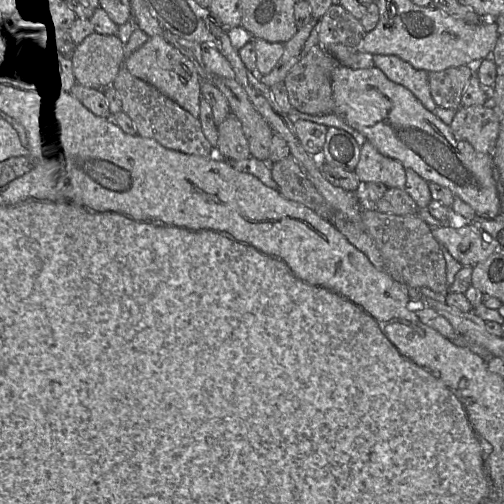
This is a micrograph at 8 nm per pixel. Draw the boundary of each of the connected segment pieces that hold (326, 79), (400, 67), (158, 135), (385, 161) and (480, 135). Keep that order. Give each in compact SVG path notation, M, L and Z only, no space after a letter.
M316 45L312 47L299 62L288 72L284 84L288 92L289 102L296 110L322 116L332 114L334 109L332 91L332 73L341 64L329 54L325 48Z
M373 55L374 67L379 68L389 80L410 90L429 111L438 106L431 95L429 72L414 68L409 62L393 55Z
M124 66L119 70L112 83L122 102L122 111L134 122L137 134L152 138L162 146L197 156L217 156L214 146L203 133L198 117L182 108L172 99L165 96L153 85L133 76Z
M370 142L362 145L354 173L362 183L380 182L387 188L404 189L406 183L406 168L403 164L382 155Z
M490 105L460 107L449 124L455 137L470 143L473 148L482 153L491 153L499 135L499 118Z

